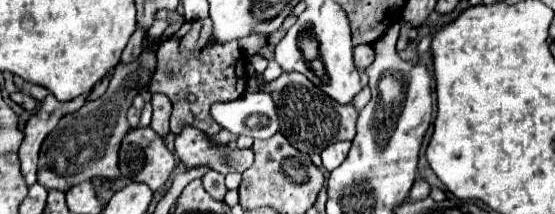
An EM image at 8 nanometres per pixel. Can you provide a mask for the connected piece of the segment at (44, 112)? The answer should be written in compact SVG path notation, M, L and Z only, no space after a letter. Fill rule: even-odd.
M86 92L84 96L78 96L76 100L70 100L70 102L58 102L52 94L48 94L36 114L32 114L26 122L26 128L24 128L24 142L18 150L18 158L20 158L20 170L22 170L22 176L24 176L24 182L28 186L36 184L36 164L38 164L38 150L40 150L40 144L42 140L52 132L52 128L58 124L58 120L68 114L68 112L76 112L88 98L90 92Z

